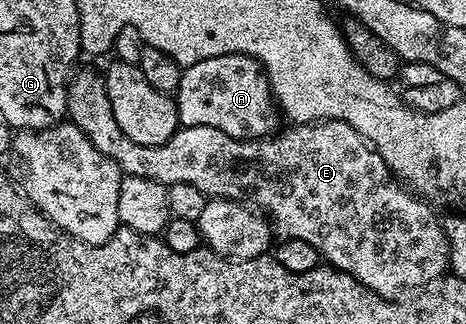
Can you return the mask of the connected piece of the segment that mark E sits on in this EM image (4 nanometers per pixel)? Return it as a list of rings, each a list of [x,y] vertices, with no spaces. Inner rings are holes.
[[[79,68],[71,76],[66,86],[66,113],[68,114],[69,124],[80,127],[80,131],[84,131],[84,135],[90,140],[92,147],[96,147],[96,151],[100,151],[105,157],[115,161],[121,167],[125,176],[147,177],[167,187],[176,183],[192,183],[192,187],[196,187],[196,191],[200,191],[207,199],[253,203],[259,210],[268,214],[269,220],[272,222],[279,238],[291,237],[292,239],[301,239],[304,243],[312,243],[312,247],[316,247],[319,258],[323,262],[328,263],[329,268],[338,269],[342,273],[352,275],[352,279],[356,279],[364,288],[371,289],[376,295],[387,299],[401,298],[398,296],[405,289],[418,289],[421,285],[428,284],[429,281],[436,280],[435,282],[437,282],[443,276],[441,273],[447,272],[450,263],[449,243],[446,242],[443,222],[440,220],[439,215],[437,217],[434,214],[436,212],[435,206],[431,202],[415,195],[405,185],[401,184],[398,178],[391,174],[389,167],[384,163],[384,159],[380,159],[378,152],[370,145],[367,145],[366,140],[355,129],[348,127],[348,123],[343,121],[315,121],[308,125],[286,127],[290,129],[284,130],[285,128],[283,128],[269,137],[256,137],[252,141],[242,141],[239,137],[224,135],[224,131],[220,131],[216,127],[197,125],[196,127],[179,127],[163,145],[141,145],[140,143],[132,143],[132,139],[128,139],[124,135],[124,131],[120,131],[120,126],[116,124],[116,115],[112,115],[112,103],[108,103],[105,76],[99,70],[97,73],[94,69],[81,69]]]

